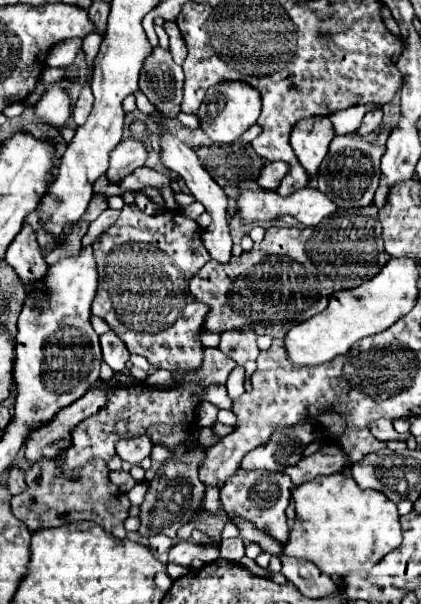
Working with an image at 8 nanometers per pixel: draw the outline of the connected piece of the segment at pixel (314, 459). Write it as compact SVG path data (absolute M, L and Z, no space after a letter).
M325 443L321 451L317 451L315 455L303 459L299 465L287 467L283 473L289 475L293 479L293 485L299 487L305 481L311 481L319 475L333 475L339 473L347 463L345 455L341 453L341 449L335 443Z

